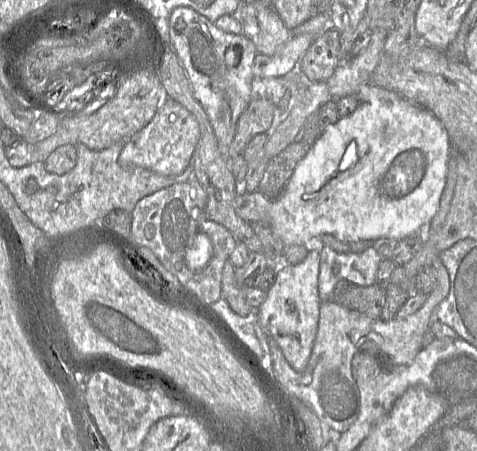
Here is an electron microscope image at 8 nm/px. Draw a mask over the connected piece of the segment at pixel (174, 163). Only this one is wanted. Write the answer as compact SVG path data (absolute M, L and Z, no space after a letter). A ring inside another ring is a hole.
M169 97L151 121L127 140L119 164L122 167L141 167L163 176L179 175L189 166L199 138L200 126L195 116Z

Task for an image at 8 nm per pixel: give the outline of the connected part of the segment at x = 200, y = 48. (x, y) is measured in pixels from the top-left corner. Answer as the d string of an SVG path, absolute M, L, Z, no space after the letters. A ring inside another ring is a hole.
M176 7L169 18L173 50L184 66L195 98L205 109L213 127L219 151L235 177L236 195L244 191L248 163L243 156L232 159L230 147L241 114L252 100L253 64L257 55L254 43L243 33L232 34L219 29L205 16L190 7Z

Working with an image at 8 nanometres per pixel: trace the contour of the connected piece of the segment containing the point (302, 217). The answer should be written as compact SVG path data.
M404 98L387 103L361 102L356 111L340 118L335 124L329 125L320 138L310 148L306 156L296 165L284 191L272 201L269 210L268 226L275 237L285 245L311 246L323 234L330 234L342 242L375 241L378 239L403 240L409 236L424 232L440 206L440 199L446 185L448 161L451 156L451 142L448 133L430 111Z

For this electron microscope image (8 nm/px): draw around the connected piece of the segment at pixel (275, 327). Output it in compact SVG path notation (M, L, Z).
M310 247L305 260L296 265L281 264L275 281L266 292L266 299L257 309L257 322L264 333L279 345L285 359L296 371L306 368L319 322L321 300L318 295L320 252Z

